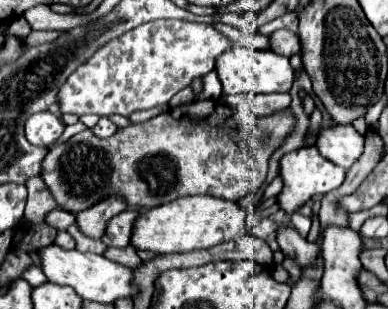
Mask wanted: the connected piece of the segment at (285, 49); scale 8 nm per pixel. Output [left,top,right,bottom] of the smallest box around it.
[270,29,302,57]

